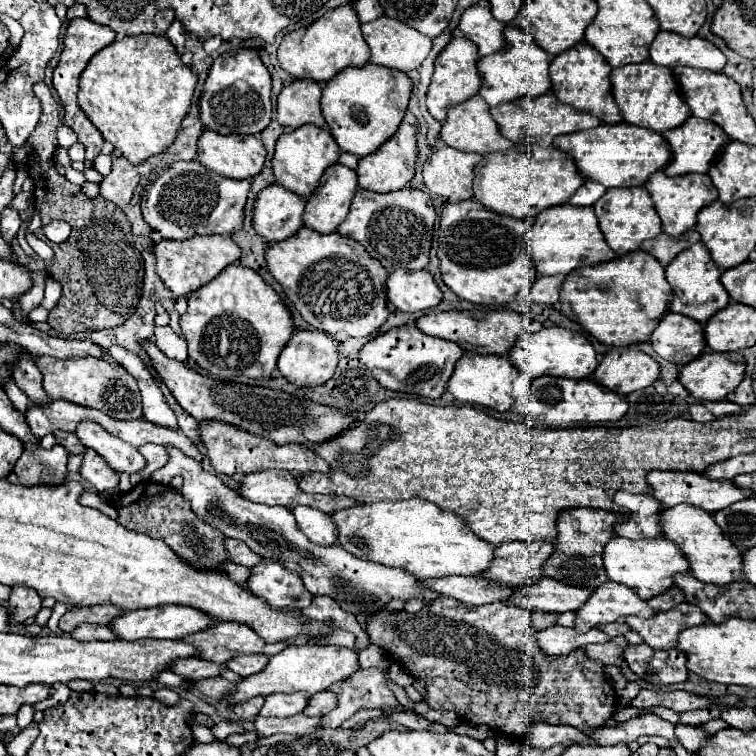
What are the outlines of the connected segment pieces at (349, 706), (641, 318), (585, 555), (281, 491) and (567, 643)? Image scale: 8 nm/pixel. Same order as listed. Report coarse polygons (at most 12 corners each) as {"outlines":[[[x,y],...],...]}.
{"outlines":[[[365,669],[341,683],[337,709],[317,729],[337,729],[359,709],[407,711],[381,669]],[[645,251],[575,269],[561,309],[605,345],[647,341],[673,291]],[[565,509],[543,575],[595,589],[623,515]],[[289,471],[245,475],[239,497],[295,509],[333,513],[349,497],[303,493]],[[553,625],[537,631],[547,655],[565,655],[589,643],[605,643],[601,629],[577,633]]]}

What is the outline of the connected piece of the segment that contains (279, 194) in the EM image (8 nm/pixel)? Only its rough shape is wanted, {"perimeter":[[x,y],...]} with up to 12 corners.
{"perimeter":[[277,183],[259,191],[253,227],[267,243],[303,227],[305,201]]}

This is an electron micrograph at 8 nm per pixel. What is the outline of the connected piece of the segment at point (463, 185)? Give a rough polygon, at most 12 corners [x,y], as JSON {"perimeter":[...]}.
{"perimeter":[[435,147],[425,187],[447,201],[473,197],[477,153]]}

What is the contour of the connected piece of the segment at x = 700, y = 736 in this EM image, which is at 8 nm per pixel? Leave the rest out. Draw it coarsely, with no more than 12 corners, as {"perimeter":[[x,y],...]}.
{"perimeter":[[675,725],[675,735],[687,751],[705,743],[707,733],[693,725]]}

